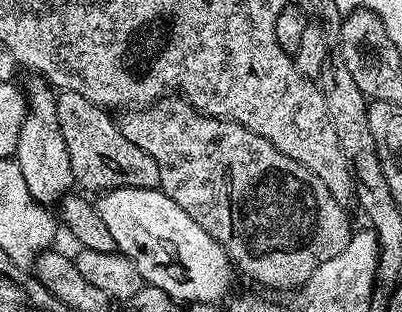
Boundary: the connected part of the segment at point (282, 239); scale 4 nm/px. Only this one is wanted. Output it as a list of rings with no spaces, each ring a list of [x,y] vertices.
[[[163,98],[158,103],[150,105],[149,108],[130,110],[123,116],[126,117],[120,120],[120,127],[124,138],[128,138],[128,142],[132,142],[132,146],[140,146],[140,150],[144,150],[144,154],[148,154],[148,158],[152,158],[152,162],[156,162],[156,166],[160,170],[160,191],[168,198],[172,198],[172,202],[176,202],[176,206],[180,206],[180,210],[184,210],[188,214],[188,218],[192,218],[192,222],[196,222],[196,226],[200,226],[216,242],[220,242],[220,246],[228,254],[230,263],[241,275],[243,272],[248,279],[255,280],[256,283],[263,284],[266,288],[298,290],[310,277],[312,270],[316,270],[316,266],[328,262],[328,258],[336,258],[336,254],[340,254],[340,250],[344,250],[344,246],[348,246],[352,227],[350,228],[350,220],[346,217],[347,209],[344,205],[336,198],[332,198],[328,186],[324,186],[324,182],[320,182],[320,178],[316,178],[316,174],[312,174],[312,170],[308,170],[308,166],[300,166],[300,162],[288,158],[283,152],[278,152],[270,142],[260,138],[252,130],[231,120],[217,120],[214,116],[203,116],[181,98]]]

